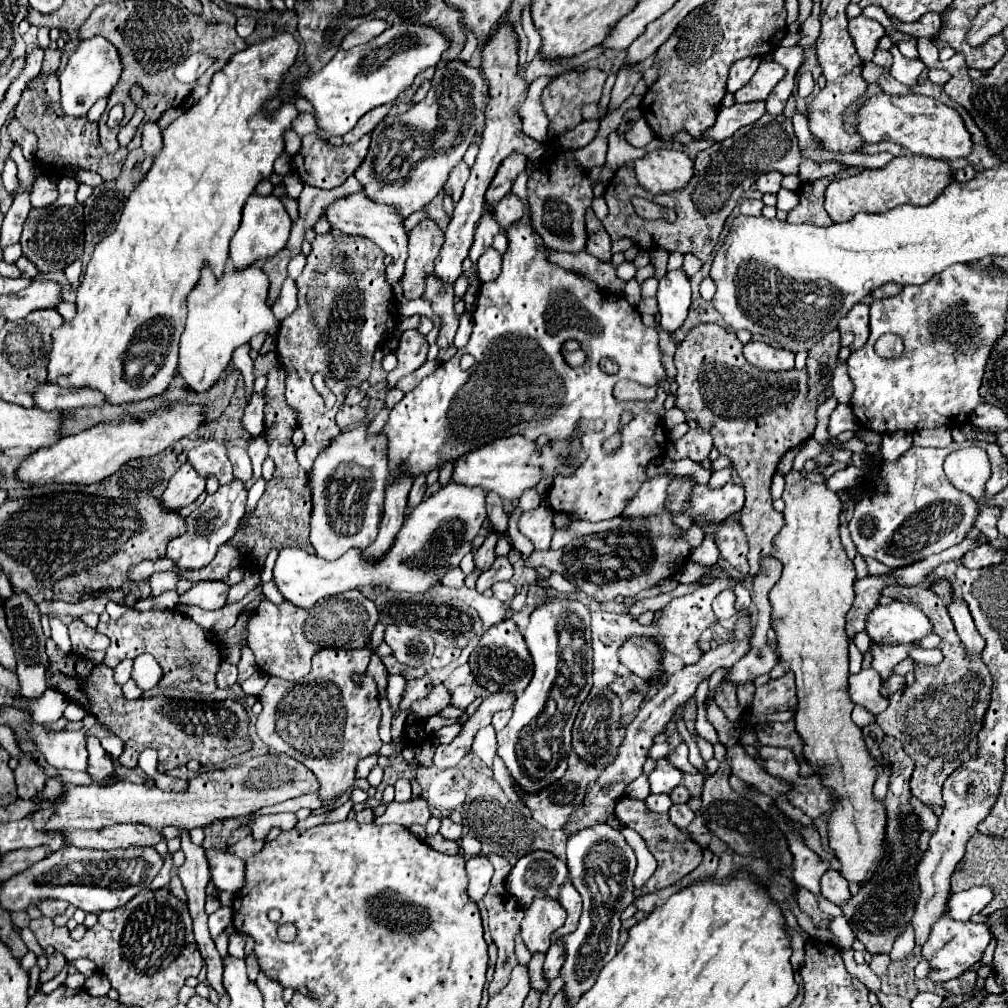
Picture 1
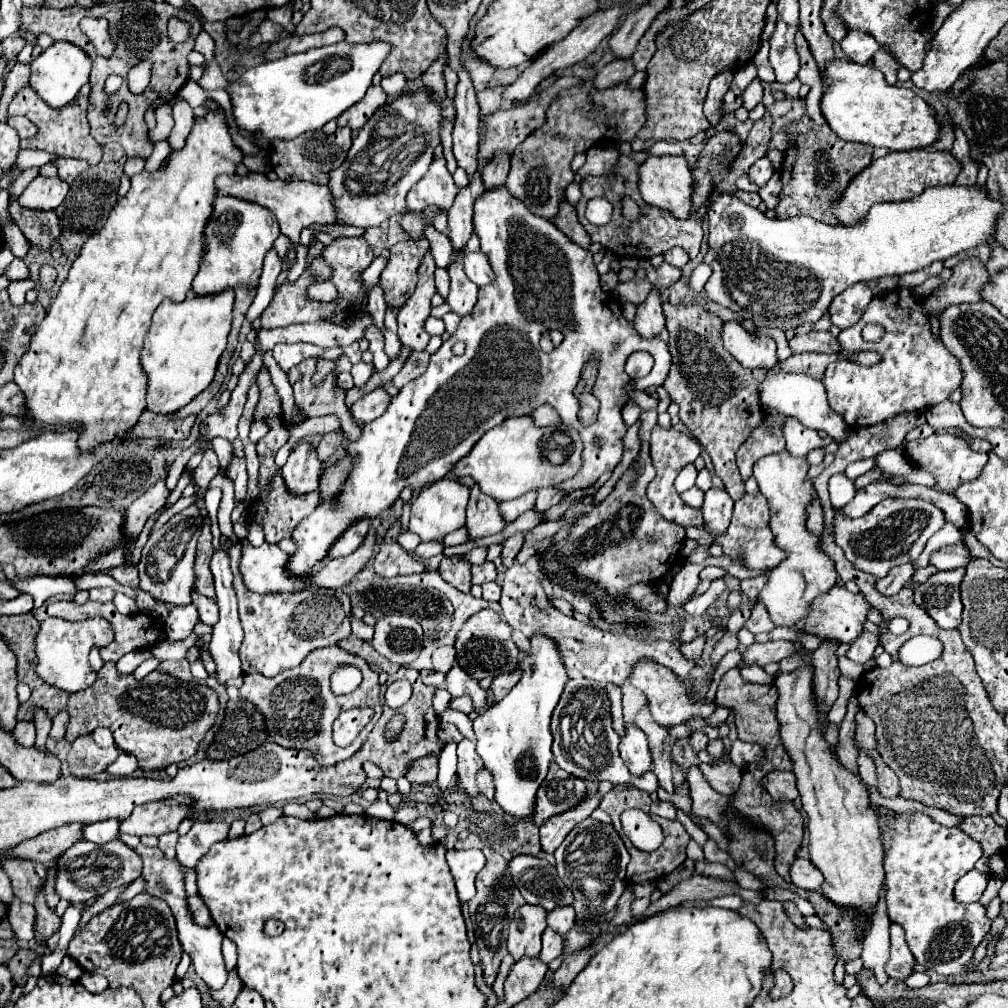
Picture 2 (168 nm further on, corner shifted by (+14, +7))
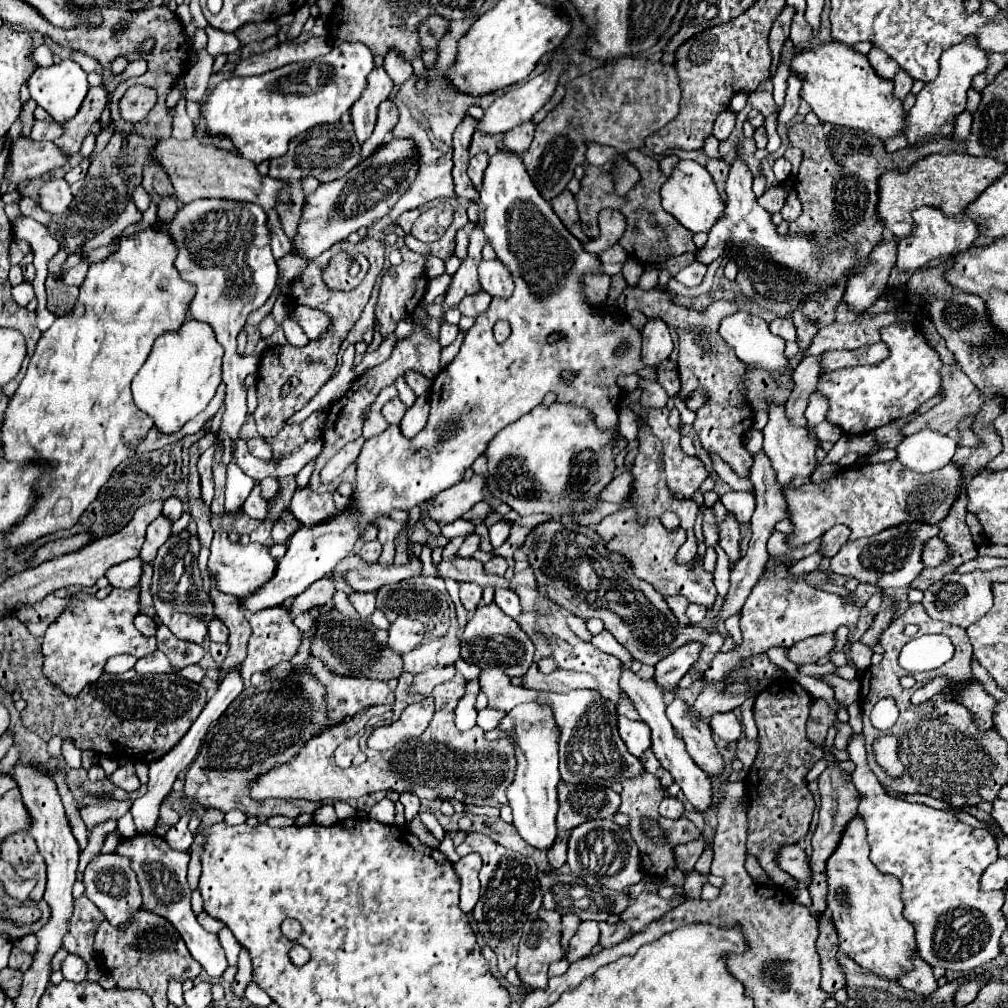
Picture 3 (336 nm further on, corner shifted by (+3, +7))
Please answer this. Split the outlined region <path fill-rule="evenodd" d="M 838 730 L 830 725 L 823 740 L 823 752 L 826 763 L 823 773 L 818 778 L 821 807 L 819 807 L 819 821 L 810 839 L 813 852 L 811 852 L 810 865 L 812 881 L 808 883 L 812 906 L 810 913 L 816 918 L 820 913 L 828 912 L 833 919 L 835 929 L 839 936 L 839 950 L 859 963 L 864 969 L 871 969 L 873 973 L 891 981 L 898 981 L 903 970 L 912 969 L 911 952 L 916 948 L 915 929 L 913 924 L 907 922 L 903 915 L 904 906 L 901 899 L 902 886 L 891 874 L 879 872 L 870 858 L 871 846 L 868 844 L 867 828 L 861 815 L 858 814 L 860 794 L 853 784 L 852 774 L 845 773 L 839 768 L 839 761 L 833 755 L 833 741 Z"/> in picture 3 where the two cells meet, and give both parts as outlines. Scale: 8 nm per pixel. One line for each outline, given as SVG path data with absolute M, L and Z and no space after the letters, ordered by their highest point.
M830 725L823 740L823 752L826 763L823 773L818 778L819 795L821 796L821 807L819 807L819 821L814 831L812 838L810 839L810 845L812 845L813 852L811 852L810 865L812 870L812 881L808 883L808 891L811 894L812 906L810 913L816 918L820 913L826 912L827 903L826 896L828 892L828 882L826 874L827 859L831 857L833 851L836 849L836 845L839 843L839 838L843 829L846 829L847 823L851 821L856 814L858 814L858 805L860 803L860 794L855 784L853 784L852 774L845 773L839 768L839 761L835 759L833 755L833 741L835 741L835 735L838 730L835 725Z
M856 814L843 829L835 851L827 859L826 874L828 892L826 896L827 909L837 929L839 950L859 963L864 969L891 981L898 981L903 970L912 969L911 952L916 948L915 929L903 915L904 906L901 899L902 886L891 874L879 872L870 858L871 846L868 844L867 828L861 815Z

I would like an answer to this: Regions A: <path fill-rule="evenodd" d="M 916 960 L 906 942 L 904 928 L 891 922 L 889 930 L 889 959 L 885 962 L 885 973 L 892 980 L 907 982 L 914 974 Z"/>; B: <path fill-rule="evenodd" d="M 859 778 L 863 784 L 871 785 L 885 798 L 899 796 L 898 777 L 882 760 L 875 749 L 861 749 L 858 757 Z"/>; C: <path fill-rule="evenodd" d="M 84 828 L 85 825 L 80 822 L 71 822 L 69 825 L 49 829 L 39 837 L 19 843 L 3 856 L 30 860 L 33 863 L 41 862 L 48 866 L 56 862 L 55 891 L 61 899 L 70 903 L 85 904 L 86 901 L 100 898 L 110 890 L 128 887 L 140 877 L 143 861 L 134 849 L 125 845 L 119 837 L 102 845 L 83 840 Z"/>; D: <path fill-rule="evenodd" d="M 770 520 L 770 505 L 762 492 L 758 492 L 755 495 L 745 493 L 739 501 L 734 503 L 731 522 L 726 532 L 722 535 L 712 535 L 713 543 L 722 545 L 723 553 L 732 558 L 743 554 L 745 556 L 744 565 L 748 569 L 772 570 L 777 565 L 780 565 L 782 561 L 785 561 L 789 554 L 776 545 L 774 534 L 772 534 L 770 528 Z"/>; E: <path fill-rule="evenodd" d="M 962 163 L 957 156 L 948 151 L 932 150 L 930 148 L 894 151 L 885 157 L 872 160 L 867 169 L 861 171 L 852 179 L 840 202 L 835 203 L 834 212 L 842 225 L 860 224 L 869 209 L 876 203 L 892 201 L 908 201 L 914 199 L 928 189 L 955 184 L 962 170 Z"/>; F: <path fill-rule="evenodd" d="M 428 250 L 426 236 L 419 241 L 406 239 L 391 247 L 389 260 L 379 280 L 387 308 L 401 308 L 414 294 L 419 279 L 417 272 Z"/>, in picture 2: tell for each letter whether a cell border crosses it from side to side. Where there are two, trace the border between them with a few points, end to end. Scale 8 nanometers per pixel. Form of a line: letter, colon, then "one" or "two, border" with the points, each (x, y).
A: one
B: two, border (861, 751), (873, 762), (876, 788)
C: two, border (82, 840), (75, 843), (56, 862)
D: one
E: one
F: one

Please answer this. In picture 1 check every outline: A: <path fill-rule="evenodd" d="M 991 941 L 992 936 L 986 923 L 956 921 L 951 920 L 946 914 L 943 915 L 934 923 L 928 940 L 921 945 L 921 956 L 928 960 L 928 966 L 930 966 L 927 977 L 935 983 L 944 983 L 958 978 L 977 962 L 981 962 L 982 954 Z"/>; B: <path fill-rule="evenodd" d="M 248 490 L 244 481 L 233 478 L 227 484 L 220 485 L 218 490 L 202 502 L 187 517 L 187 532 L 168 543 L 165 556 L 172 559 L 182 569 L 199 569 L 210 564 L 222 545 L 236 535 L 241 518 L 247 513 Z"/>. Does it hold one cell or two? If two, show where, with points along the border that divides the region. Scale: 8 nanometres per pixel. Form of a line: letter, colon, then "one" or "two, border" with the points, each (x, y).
A: one
B: one

